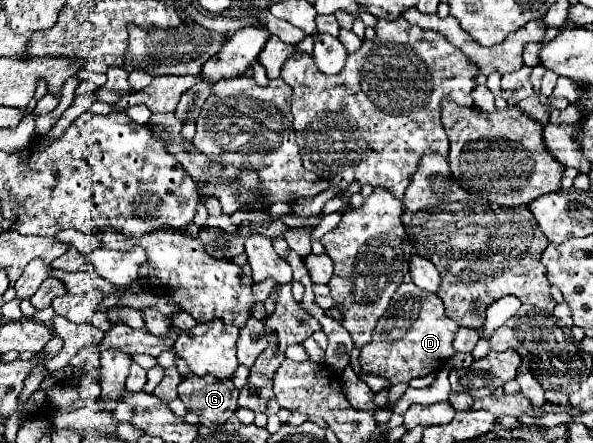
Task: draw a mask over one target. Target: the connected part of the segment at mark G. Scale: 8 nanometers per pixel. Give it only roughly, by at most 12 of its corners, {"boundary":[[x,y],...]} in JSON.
{"boundary":[[189,375],[179,397],[203,425],[221,425],[237,409],[231,379]]}

